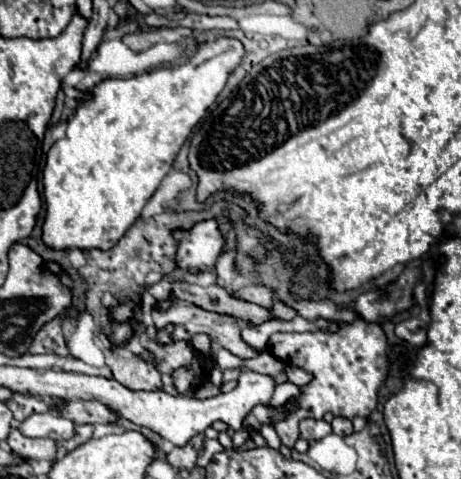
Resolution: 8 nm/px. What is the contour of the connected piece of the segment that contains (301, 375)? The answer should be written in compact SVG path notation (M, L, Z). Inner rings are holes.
M287 365L287 367L285 367L285 373L287 373L287 379L289 379L291 383L295 383L295 385L305 385L305 383L309 383L309 373L305 373L303 369L297 369L297 367Z

